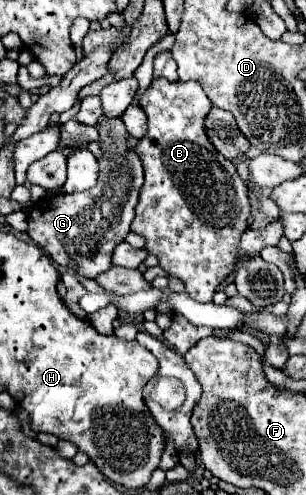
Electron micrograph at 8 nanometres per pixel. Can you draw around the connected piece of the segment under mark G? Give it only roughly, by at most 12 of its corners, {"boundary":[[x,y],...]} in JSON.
{"boundary":[[122,118],[94,188],[44,198],[26,234],[60,266],[112,268],[144,184]]}

